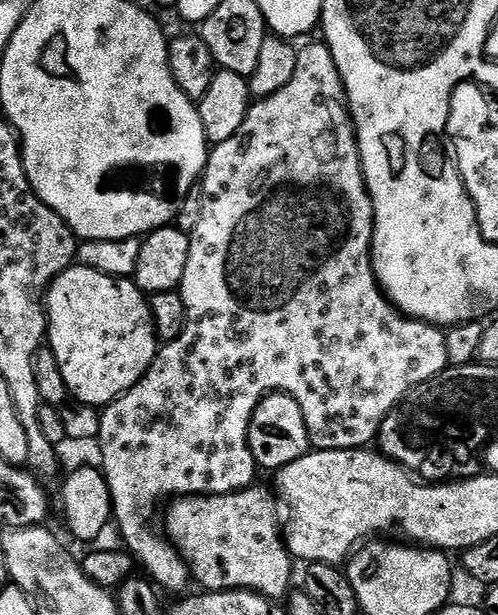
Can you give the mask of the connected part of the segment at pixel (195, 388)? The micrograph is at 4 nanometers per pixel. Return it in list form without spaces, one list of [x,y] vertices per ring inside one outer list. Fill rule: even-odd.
[[[317,39],[314,45],[301,45],[297,51],[297,66],[295,73],[291,75],[291,81],[287,83],[287,87],[279,87],[279,91],[275,91],[275,95],[267,95],[266,97],[254,100],[250,104],[249,110],[245,118],[241,120],[241,125],[235,131],[235,135],[231,135],[231,139],[227,139],[227,143],[219,143],[212,146],[209,154],[209,161],[205,165],[205,171],[199,181],[201,191],[201,210],[199,211],[199,223],[195,223],[193,232],[190,236],[191,251],[187,257],[187,271],[183,271],[183,279],[181,280],[181,288],[179,290],[183,303],[185,304],[185,326],[179,335],[179,339],[174,341],[166,341],[158,348],[157,357],[151,363],[151,367],[139,379],[139,383],[135,383],[116,401],[112,401],[109,405],[104,406],[101,413],[101,435],[99,438],[99,446],[101,445],[101,462],[100,468],[105,475],[105,482],[109,484],[109,494],[113,500],[112,520],[115,522],[115,529],[121,532],[121,537],[125,540],[124,548],[131,554],[134,562],[138,566],[145,568],[144,576],[148,578],[154,586],[162,585],[165,589],[177,593],[180,589],[185,589],[191,585],[191,574],[188,565],[177,553],[177,550],[169,544],[168,540],[160,532],[149,533],[149,520],[153,517],[153,512],[157,509],[157,500],[160,497],[169,497],[168,499],[176,499],[178,497],[218,497],[219,495],[227,495],[228,493],[238,493],[240,489],[248,489],[254,484],[253,476],[259,473],[259,466],[256,459],[251,455],[251,447],[249,446],[249,423],[251,415],[255,411],[255,407],[269,393],[286,393],[287,396],[293,397],[295,403],[299,403],[299,407],[303,411],[303,419],[307,423],[307,431],[309,432],[309,444],[314,450],[319,449],[363,449],[372,446],[377,440],[377,432],[381,429],[383,419],[396,405],[401,404],[418,385],[429,381],[432,377],[439,376],[445,372],[449,365],[447,359],[447,347],[445,346],[445,333],[436,325],[430,325],[427,321],[415,321],[411,317],[405,316],[404,313],[394,308],[389,299],[382,293],[377,283],[377,277],[373,274],[373,209],[370,203],[368,193],[365,190],[364,177],[361,171],[361,156],[357,150],[357,131],[353,127],[353,118],[349,116],[349,106],[345,99],[345,88],[341,82],[339,71],[335,67],[335,61],[329,50],[329,46],[324,40]]]

